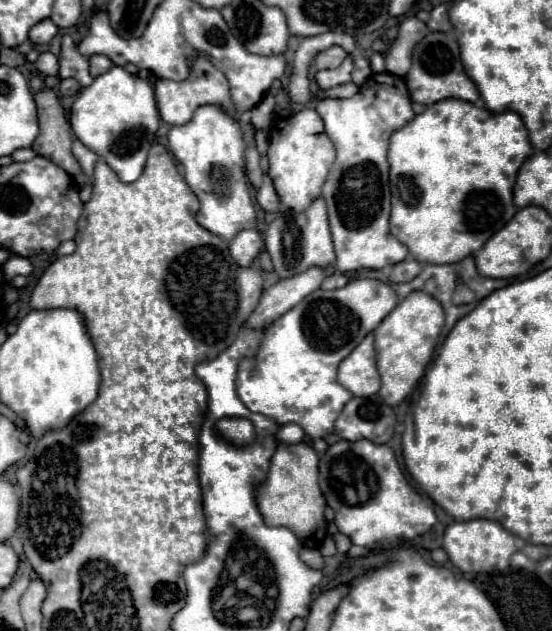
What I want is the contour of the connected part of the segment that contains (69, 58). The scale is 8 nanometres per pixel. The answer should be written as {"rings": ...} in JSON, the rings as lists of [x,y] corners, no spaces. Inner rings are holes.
{"rings":[[[63,36],[61,54],[59,54],[59,76],[71,76],[81,86],[89,86],[93,82],[89,74],[89,62],[85,56],[79,54],[77,42],[71,36]]]}

